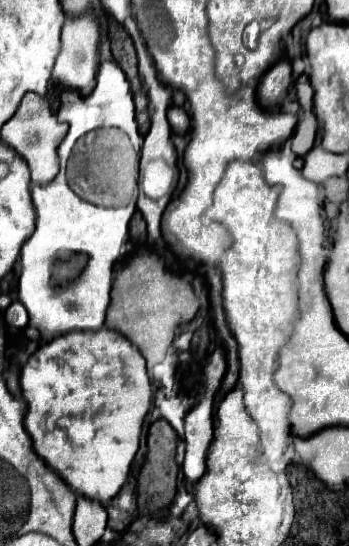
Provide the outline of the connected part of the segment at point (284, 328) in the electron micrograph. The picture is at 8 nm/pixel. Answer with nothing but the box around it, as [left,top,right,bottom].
[209,160,299,460]

